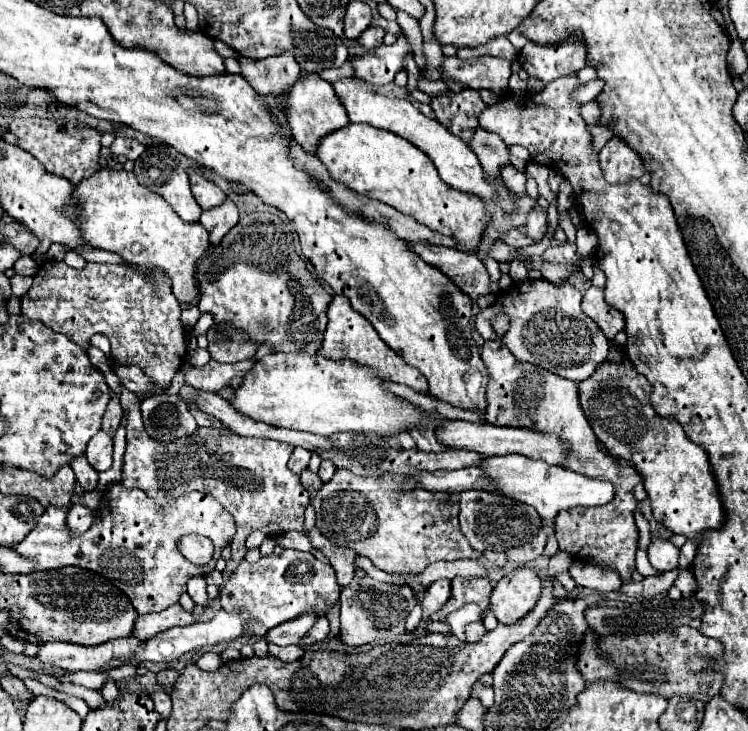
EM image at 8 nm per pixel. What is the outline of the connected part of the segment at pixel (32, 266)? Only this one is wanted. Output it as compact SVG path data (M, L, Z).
M22 256L14 264L14 272L16 274L22 274L22 276L34 276L36 274L36 268L38 268L38 264L34 262L32 256Z

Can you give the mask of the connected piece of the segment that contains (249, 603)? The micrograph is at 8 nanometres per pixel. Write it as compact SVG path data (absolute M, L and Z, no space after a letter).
M284 550L280 556L270 554L262 556L258 562L250 564L246 560L240 562L228 582L220 590L220 604L226 610L246 608L250 610L250 626L246 626L246 634L262 636L270 628L292 620L308 610L316 610L318 616L324 616L328 608L338 602L340 586L336 582L334 568L330 564L320 562L310 552L300 550Z

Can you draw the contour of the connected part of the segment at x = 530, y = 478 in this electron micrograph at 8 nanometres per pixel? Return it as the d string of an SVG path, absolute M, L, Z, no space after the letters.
M506 454L506 456L492 456L486 466L482 466L486 474L492 474L492 478L498 482L500 492L516 498L518 502L530 504L538 510L542 518L542 529L547 534L547 543L543 555L546 557L554 556L559 546L555 537L555 518L560 510L570 510L576 506L602 506L614 500L616 490L614 484L608 480L600 478L588 478L584 474L566 470L562 466L552 466L534 458L526 458L520 454Z

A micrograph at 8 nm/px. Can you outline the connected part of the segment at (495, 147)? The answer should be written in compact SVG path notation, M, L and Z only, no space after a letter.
M476 130L472 140L468 142L468 146L478 156L484 172L490 178L498 180L502 166L510 162L508 146L502 144L496 134L486 134L486 130Z

